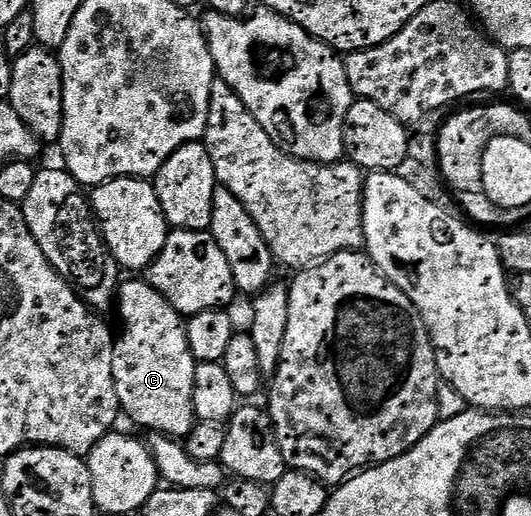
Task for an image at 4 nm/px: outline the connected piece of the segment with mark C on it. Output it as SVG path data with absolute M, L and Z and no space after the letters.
M128 278L119 285L118 288L118 304L120 300L120 320L124 323L124 329L121 330L120 336L115 337L112 345L112 373L114 374L114 386L118 394L118 402L120 403L123 415L129 416L136 424L141 424L144 428L153 428L151 431L156 434L163 434L173 438L186 438L190 434L190 430L198 423L196 419L196 411L194 410L194 374L196 373L197 361L192 356L192 351L188 345L188 329L185 321L179 312L174 310L174 306L170 306L170 302L158 290L154 290L154 286L148 283L144 278Z

